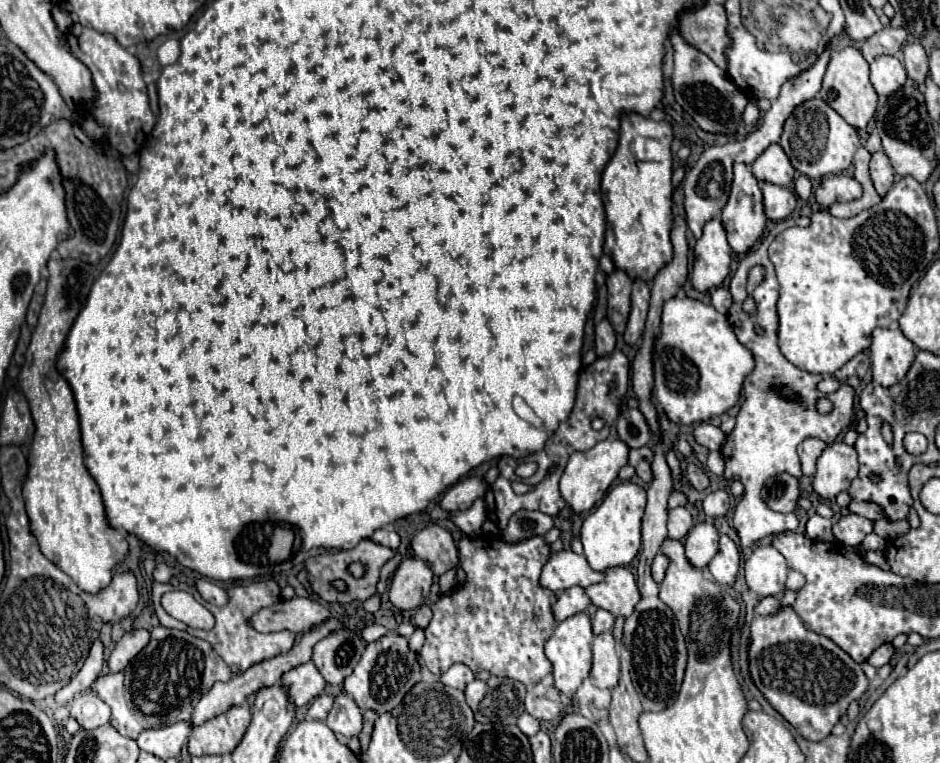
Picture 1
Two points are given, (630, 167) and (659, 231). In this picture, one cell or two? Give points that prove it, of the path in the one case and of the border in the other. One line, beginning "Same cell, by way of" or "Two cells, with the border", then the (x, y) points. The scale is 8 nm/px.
Same cell, by way of (645, 206)

